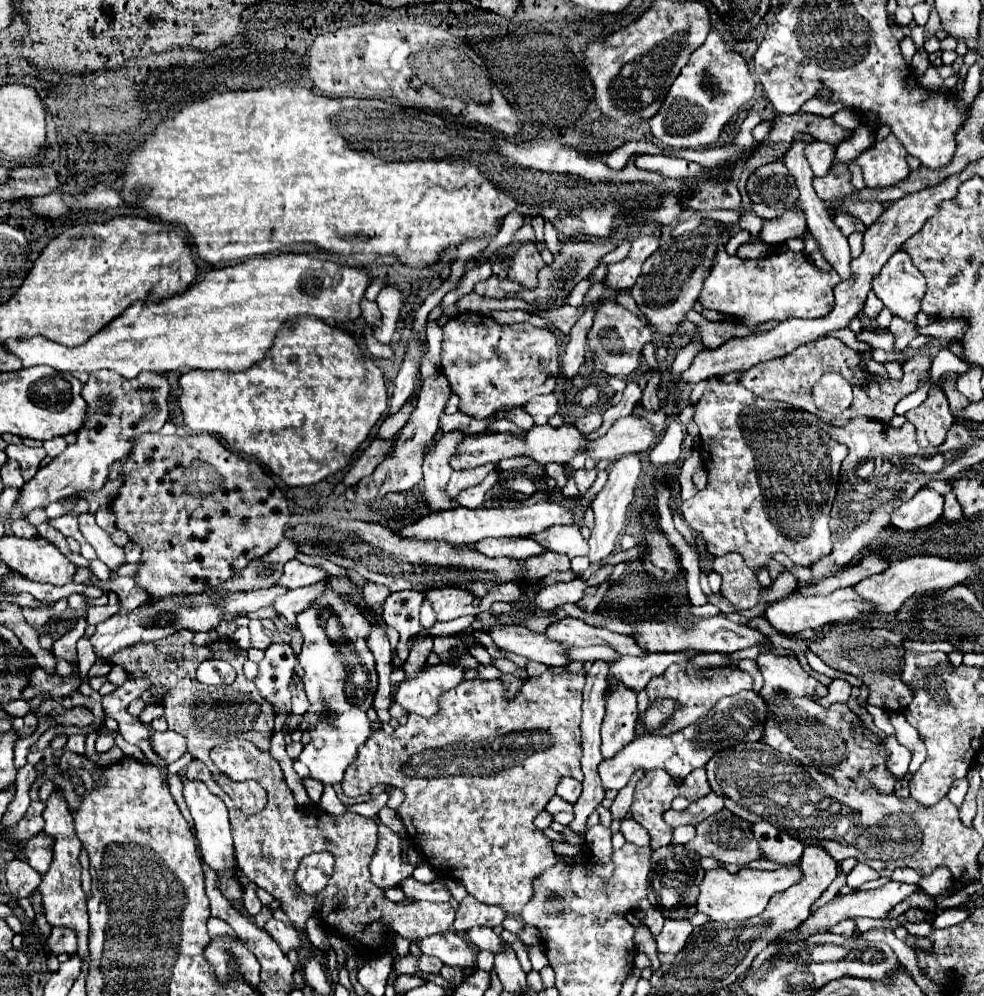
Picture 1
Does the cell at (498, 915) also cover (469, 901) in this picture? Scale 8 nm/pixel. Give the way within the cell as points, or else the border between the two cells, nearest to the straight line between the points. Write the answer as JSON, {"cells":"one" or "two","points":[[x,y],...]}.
{"cells":"one","points":[[492,913]]}

